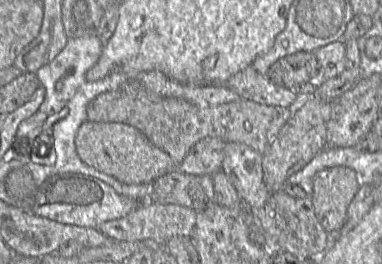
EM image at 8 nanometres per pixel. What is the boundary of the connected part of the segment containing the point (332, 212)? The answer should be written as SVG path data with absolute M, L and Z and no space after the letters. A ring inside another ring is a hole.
M345 166L316 173L311 200L316 218L326 232L338 230L343 225L348 206L361 183L357 172Z

